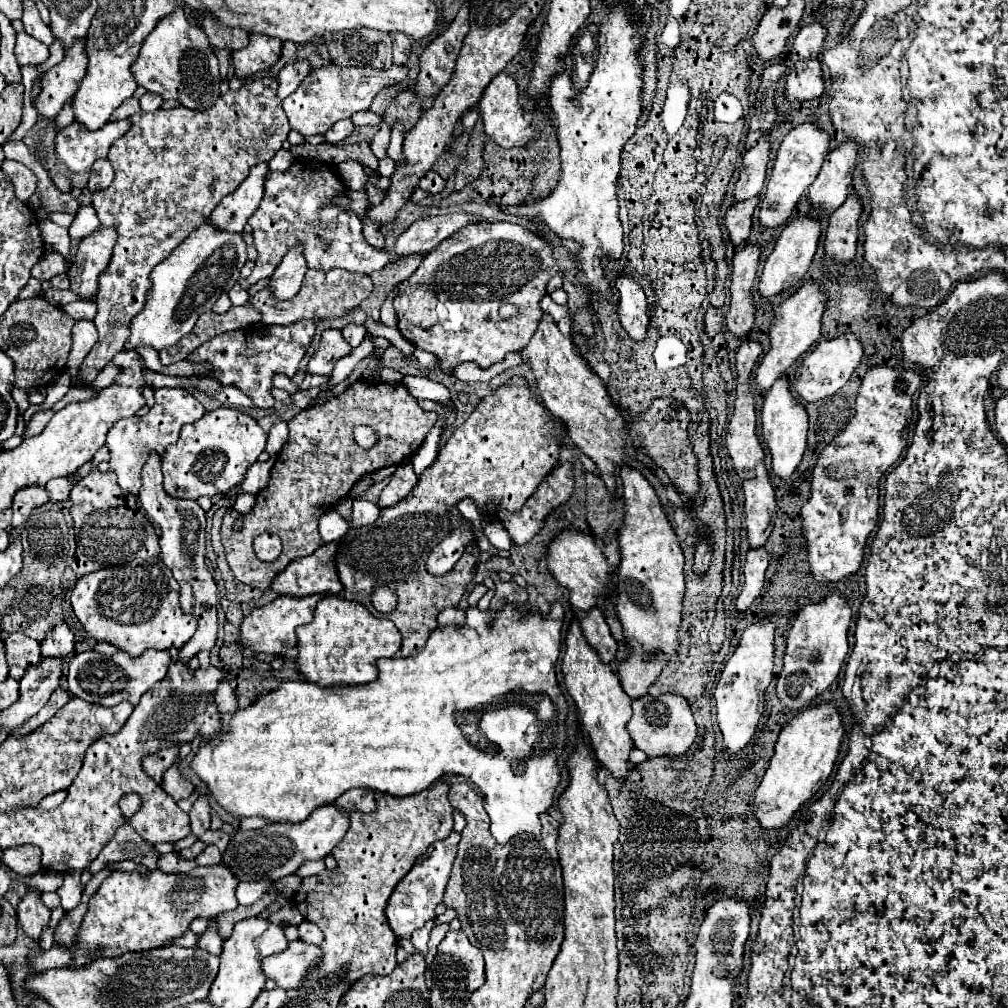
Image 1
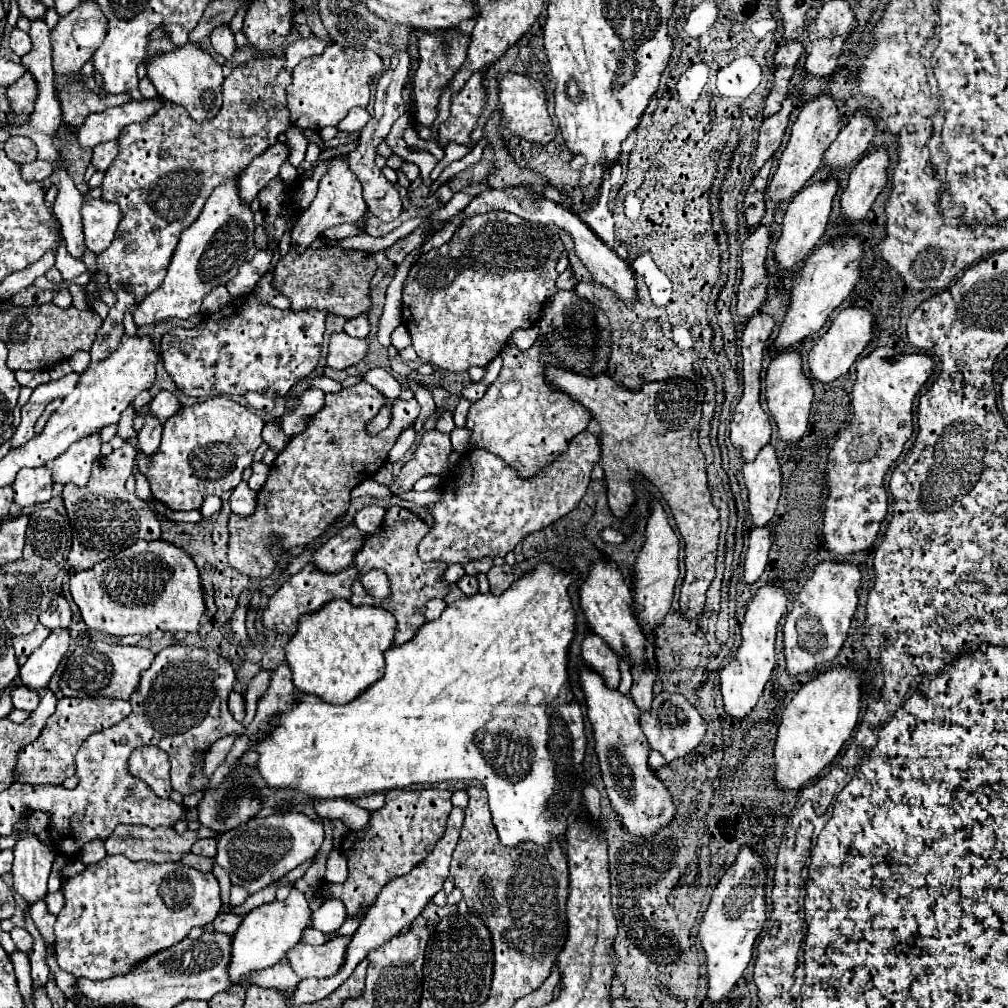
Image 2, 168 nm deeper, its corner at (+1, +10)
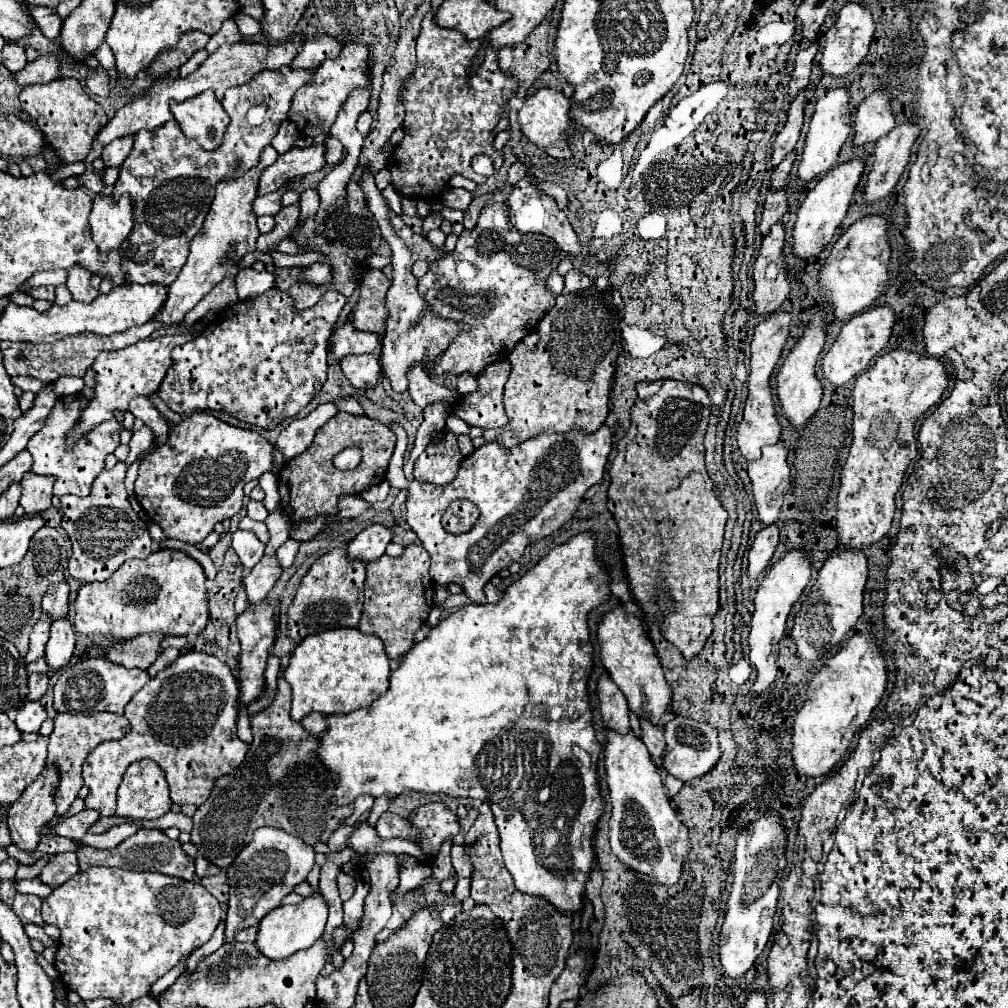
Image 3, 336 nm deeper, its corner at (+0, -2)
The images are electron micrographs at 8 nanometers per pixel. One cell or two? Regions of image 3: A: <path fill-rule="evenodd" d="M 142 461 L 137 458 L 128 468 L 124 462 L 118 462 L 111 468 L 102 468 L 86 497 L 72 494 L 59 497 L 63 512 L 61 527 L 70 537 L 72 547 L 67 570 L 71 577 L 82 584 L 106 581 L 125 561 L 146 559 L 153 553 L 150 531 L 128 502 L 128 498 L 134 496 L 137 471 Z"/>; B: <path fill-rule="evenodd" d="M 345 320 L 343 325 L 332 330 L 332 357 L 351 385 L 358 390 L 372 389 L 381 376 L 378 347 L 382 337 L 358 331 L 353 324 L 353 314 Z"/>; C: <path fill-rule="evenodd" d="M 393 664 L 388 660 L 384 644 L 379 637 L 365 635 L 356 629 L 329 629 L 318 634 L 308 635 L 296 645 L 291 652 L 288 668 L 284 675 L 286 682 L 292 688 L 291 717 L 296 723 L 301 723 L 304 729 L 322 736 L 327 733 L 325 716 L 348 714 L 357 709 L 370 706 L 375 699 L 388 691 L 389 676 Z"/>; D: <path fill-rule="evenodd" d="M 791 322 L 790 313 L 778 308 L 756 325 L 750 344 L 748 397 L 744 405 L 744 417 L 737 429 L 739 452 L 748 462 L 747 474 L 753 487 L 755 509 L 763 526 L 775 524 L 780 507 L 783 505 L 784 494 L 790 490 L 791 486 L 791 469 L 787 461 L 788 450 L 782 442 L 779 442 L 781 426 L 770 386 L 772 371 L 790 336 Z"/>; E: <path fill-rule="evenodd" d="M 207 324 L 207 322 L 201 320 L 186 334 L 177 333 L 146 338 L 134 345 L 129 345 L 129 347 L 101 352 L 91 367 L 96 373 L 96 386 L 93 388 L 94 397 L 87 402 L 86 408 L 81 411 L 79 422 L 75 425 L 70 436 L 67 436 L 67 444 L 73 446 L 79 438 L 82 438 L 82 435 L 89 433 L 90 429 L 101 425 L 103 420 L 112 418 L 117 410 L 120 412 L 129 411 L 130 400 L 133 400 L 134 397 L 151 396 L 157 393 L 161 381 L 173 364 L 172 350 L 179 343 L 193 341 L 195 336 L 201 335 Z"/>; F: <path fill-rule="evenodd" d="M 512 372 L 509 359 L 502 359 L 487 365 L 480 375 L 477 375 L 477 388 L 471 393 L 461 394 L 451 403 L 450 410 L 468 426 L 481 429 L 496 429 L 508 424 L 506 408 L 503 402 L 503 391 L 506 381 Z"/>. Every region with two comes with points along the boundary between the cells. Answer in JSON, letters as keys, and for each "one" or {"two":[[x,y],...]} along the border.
{"A":{"two":[[127,468],[123,484],[128,497]]},"B":{"two":[[377,352],[348,354],[339,364]]},"C":{"two":[[324,716],[320,712],[312,711],[300,722]]},"D":{"two":[[779,442],[767,444],[760,451],[760,455],[748,463]]},"E":"one","F":"one"}

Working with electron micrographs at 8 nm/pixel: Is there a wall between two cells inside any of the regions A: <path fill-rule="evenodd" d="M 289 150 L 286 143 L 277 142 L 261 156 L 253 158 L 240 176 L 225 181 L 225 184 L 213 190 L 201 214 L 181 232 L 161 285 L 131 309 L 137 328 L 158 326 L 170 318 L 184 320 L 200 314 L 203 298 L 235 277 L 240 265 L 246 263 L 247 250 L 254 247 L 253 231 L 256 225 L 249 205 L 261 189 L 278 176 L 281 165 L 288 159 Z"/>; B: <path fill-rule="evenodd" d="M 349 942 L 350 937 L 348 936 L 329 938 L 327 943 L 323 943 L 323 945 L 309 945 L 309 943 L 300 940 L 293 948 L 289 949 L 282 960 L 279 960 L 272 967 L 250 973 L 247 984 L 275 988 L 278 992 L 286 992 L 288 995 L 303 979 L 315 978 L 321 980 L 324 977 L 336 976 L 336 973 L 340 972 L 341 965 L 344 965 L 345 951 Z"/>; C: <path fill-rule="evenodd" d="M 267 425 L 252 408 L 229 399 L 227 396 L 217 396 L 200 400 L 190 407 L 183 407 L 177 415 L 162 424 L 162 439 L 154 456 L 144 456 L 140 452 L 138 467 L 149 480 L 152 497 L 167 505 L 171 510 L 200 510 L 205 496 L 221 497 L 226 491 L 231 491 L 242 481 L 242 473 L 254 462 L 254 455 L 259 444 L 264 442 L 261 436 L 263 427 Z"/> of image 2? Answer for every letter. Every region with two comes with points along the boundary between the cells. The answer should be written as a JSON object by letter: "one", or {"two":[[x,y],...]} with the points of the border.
{"A":{"two":[[237,177],[236,188],[238,197],[248,205]]},"B":{"two":[[283,958],[287,961],[290,968],[302,979]]},"C":"one"}

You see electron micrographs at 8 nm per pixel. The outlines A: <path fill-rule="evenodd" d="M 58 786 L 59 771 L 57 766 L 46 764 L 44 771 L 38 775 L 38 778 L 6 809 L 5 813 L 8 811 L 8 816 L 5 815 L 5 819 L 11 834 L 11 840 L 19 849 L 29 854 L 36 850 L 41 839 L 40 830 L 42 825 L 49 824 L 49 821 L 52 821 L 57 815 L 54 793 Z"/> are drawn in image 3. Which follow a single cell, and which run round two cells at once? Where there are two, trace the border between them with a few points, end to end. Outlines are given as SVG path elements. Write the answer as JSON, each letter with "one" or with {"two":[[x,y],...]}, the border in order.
{"A":"one"}

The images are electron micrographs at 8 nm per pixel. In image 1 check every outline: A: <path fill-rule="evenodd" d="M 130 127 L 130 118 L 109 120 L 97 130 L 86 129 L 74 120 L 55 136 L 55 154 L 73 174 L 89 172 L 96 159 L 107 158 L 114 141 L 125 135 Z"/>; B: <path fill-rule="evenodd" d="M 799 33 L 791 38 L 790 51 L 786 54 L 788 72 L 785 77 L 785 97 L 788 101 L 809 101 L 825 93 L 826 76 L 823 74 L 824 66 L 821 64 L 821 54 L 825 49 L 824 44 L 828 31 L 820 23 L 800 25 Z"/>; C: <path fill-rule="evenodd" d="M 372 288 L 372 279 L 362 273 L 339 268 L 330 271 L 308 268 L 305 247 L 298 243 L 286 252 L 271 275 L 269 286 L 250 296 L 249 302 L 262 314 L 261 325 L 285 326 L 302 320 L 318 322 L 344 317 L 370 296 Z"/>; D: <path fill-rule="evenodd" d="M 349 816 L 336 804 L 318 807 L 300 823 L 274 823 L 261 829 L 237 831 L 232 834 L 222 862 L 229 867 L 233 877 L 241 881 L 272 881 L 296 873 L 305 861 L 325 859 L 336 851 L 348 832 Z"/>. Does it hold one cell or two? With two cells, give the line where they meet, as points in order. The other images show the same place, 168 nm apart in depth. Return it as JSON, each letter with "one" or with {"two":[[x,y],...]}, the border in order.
{"A":"one","B":"one","C":{"two":[[309,268],[304,274],[300,288],[289,298],[277,298],[269,286]]},"D":"one"}

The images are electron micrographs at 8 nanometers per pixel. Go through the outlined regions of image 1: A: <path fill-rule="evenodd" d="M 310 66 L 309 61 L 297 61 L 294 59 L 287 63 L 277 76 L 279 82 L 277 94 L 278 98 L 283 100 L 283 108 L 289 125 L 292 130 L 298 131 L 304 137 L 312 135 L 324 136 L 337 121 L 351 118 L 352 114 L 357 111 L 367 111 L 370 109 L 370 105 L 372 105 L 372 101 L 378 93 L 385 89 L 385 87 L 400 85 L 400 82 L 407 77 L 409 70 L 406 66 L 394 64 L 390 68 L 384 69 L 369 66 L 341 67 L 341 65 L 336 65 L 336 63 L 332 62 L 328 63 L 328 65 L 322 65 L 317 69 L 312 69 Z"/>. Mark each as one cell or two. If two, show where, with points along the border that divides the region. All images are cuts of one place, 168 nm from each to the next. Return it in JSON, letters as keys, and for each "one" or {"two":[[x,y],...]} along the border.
{"A":{"two":[[311,68],[297,87],[283,100]]}}

